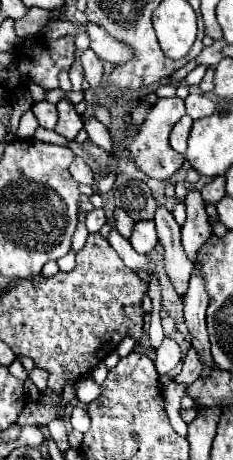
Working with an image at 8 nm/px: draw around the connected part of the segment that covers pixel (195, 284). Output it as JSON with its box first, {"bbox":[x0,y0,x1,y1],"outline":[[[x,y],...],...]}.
{"bbox":[183,265,215,379],"outline":[[[195,265],[191,279],[189,279],[189,289],[183,297],[183,313],[185,313],[185,323],[189,327],[189,333],[193,337],[191,345],[197,351],[203,371],[201,379],[207,379],[211,371],[215,369],[213,357],[209,351],[209,337],[207,337],[207,327],[205,327],[205,313],[209,305],[209,293],[205,289],[205,277],[201,273],[201,267]]]}

